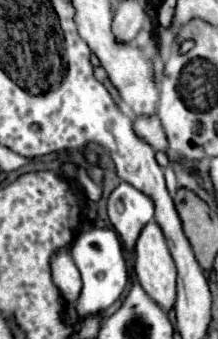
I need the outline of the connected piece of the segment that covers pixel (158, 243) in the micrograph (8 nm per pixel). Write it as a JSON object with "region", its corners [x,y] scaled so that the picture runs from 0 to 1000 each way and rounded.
{"region":[[[688,652],[661,664],[661,676],[642,681],[642,699],[624,711],[615,729],[615,811],[633,823],[633,835],[651,841],[651,853],[752,912],[780,917],[798,900],[798,876],[807,876],[807,788],[780,752],[780,735],[761,723],[752,687],[734,676],[734,664],[716,652]]]}

